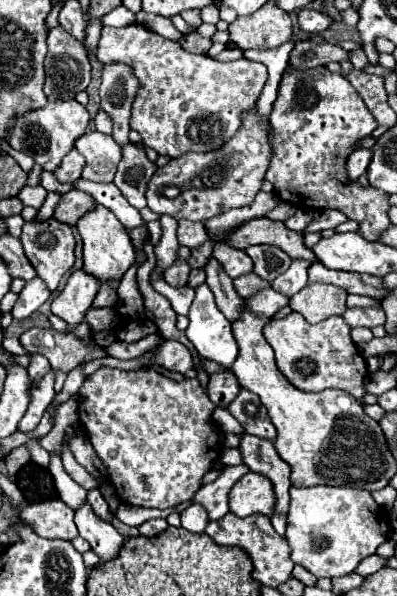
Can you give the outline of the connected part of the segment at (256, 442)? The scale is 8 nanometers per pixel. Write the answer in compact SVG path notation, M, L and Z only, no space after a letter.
M244 434L238 446L244 464L270 478L276 494L276 504L274 504L274 514L288 514L288 504L290 504L290 466L278 456L274 442L266 438L258 438L252 434Z

